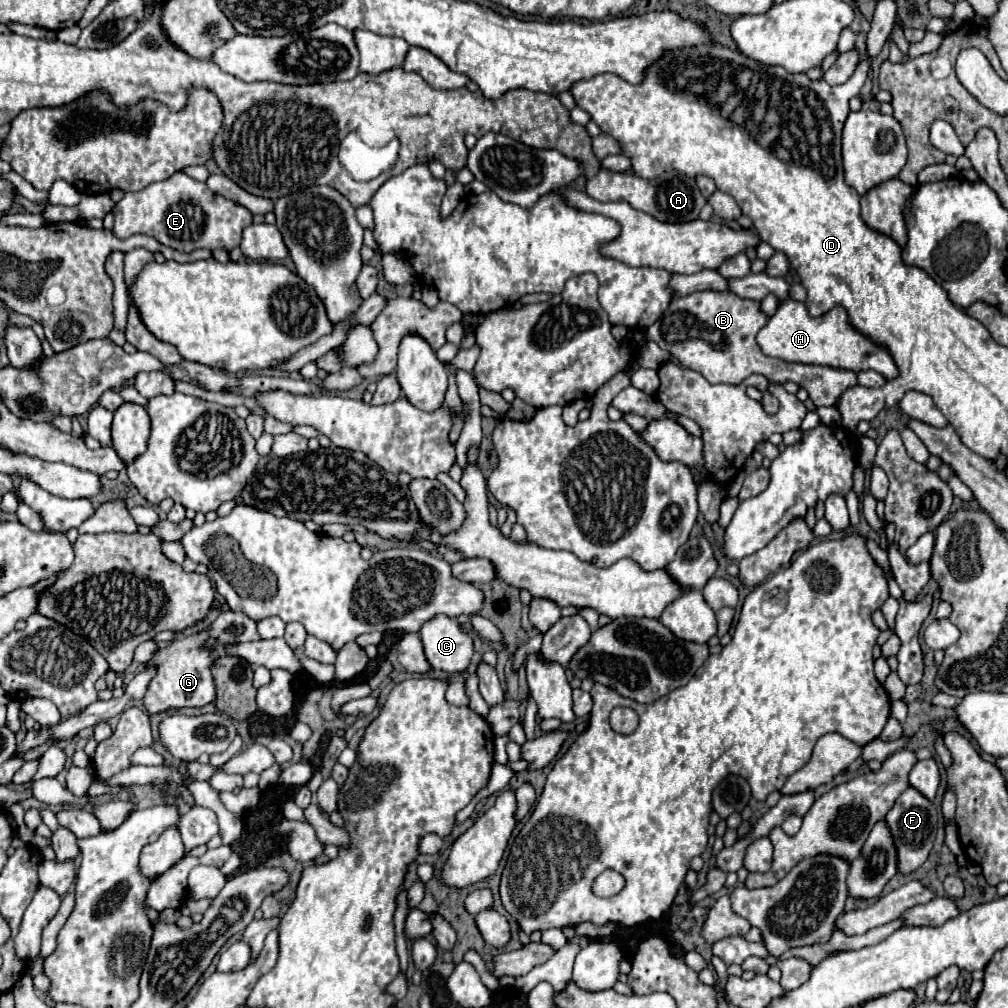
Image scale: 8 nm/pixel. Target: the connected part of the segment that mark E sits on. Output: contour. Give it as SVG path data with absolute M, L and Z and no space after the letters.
M184 171L168 177L160 183L150 183L146 189L136 193L124 193L122 201L112 209L114 229L112 233L118 239L128 239L130 235L144 233L156 237L162 245L190 253L194 249L226 249L232 251L240 245L242 229L252 223L252 213L224 199L218 193L212 193L206 183L200 183L188 177Z

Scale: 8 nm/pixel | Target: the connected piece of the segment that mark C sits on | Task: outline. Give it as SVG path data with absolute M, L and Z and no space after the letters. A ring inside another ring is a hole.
M436 615L420 629L424 653L428 663L438 671L464 671L474 653L472 639L466 635L456 619Z

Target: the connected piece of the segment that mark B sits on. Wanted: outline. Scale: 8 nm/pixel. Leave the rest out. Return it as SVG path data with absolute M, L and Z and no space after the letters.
M698 291L684 297L674 297L664 315L646 329L646 339L654 341L660 349L670 351L684 367L698 371L710 383L742 383L752 373L762 373L772 383L794 381L804 387L816 407L834 405L844 389L856 385L856 373L834 367L788 363L784 359L766 357L758 343L756 333L768 323L768 315L760 311L760 303L740 299L730 291Z

